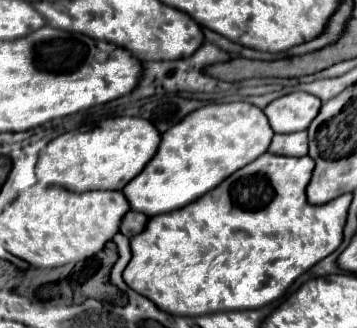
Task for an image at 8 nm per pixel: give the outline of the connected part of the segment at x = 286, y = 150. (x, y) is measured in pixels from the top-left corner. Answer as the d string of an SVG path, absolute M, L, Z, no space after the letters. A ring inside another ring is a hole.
M292 132L292 134L276 134L272 138L272 144L268 152L280 154L280 156L306 156L308 146L306 132Z

